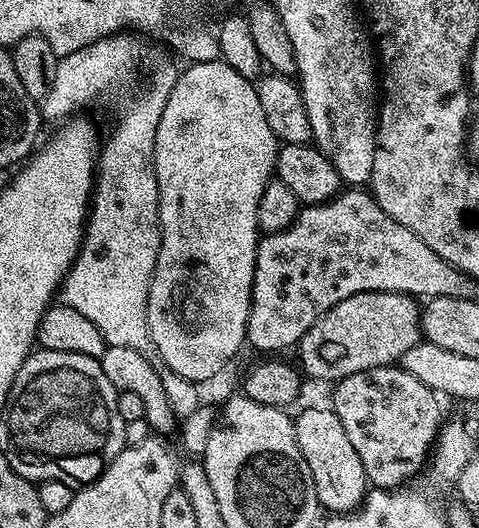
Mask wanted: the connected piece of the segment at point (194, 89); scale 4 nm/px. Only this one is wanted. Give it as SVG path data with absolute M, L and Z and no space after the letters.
M198 61L187 66L184 74L176 77L174 87L166 99L166 107L162 107L162 119L158 119L158 131L154 135L154 171L158 179L158 199L160 200L160 250L158 263L154 267L154 275L150 283L148 296L148 326L154 339L156 356L164 360L170 371L178 371L182 379L193 383L208 381L216 377L236 357L240 348L245 348L248 336L248 312L252 306L252 284L254 283L254 267L256 266L256 246L258 244L258 199L262 199L262 191L268 182L273 180L276 172L276 154L278 142L274 131L270 131L270 123L266 123L266 115L262 112L262 102L258 99L255 84L248 81L234 67L224 61Z

